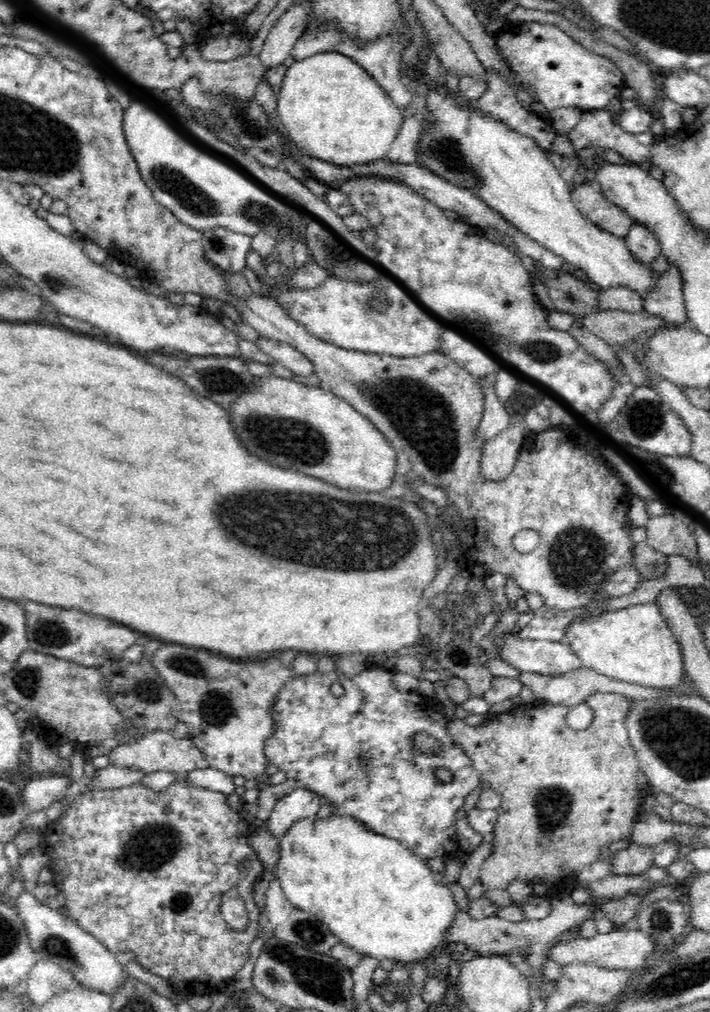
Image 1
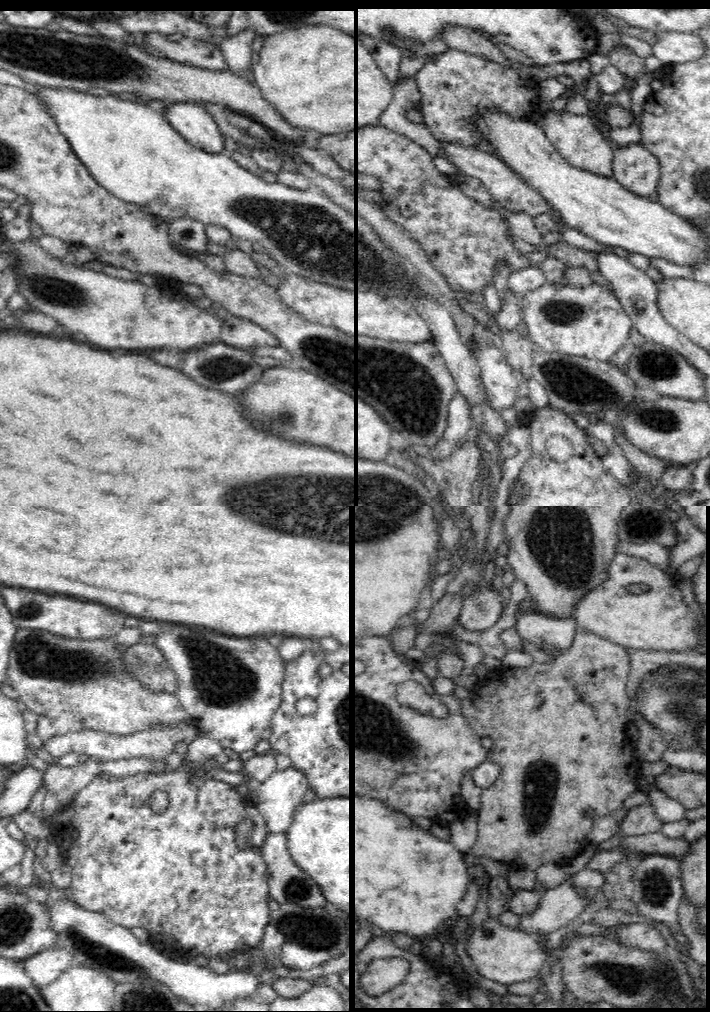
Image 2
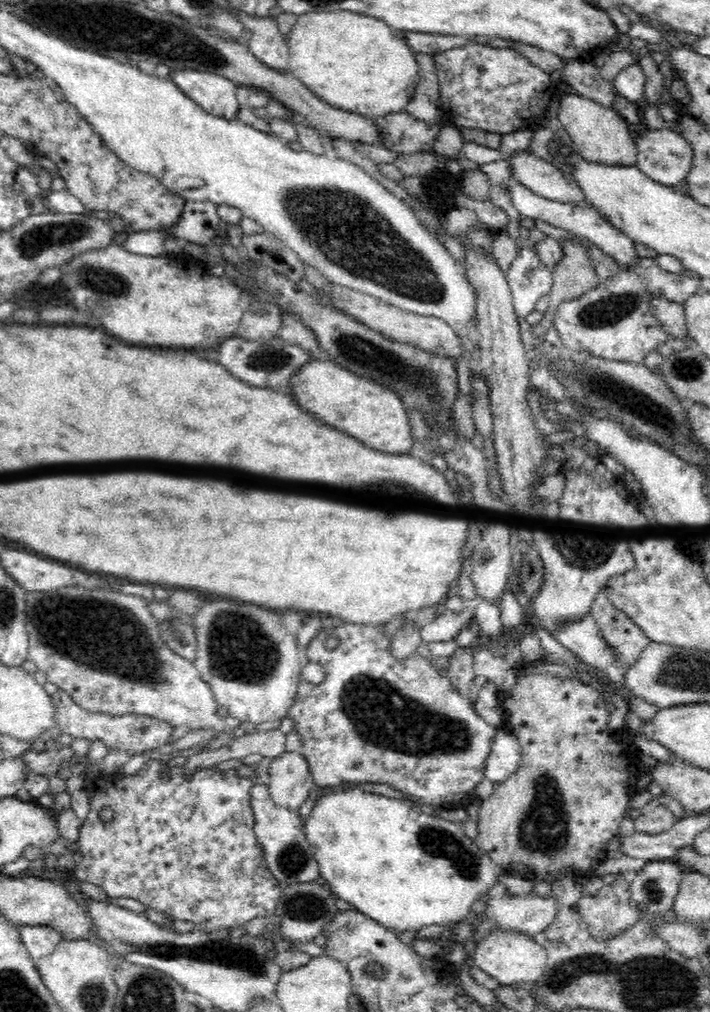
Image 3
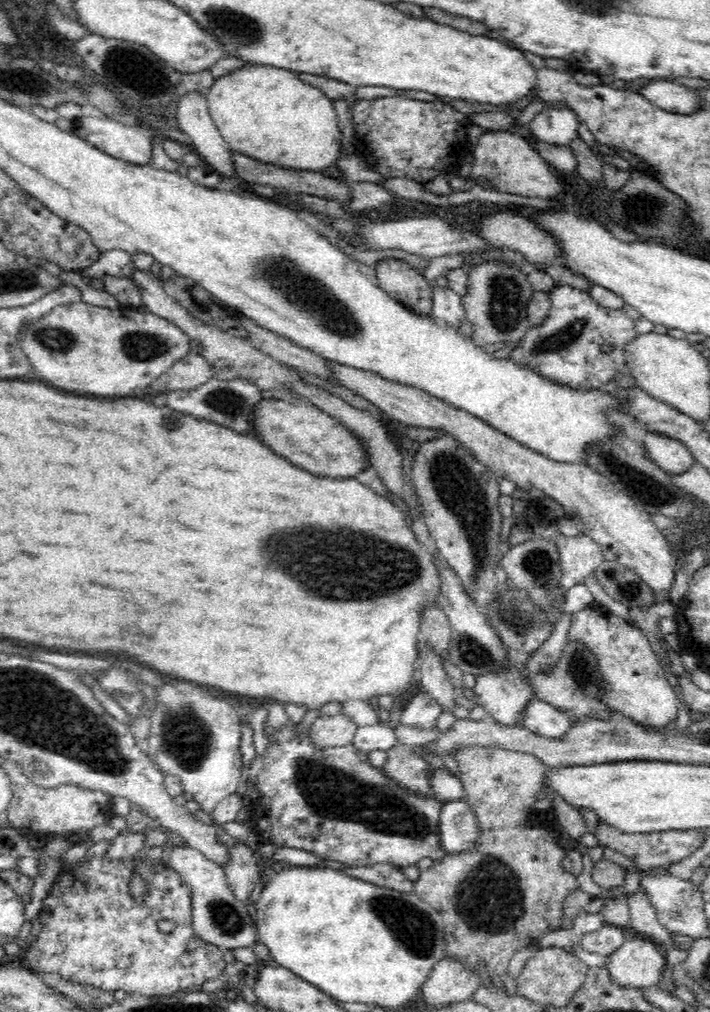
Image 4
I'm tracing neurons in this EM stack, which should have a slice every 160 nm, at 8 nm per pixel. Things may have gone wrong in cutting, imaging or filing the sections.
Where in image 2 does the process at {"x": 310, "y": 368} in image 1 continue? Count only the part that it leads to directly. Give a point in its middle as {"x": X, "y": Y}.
{"x": 238, "y": 332}

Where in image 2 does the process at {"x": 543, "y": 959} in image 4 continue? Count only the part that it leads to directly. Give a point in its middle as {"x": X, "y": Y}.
{"x": 616, "y": 877}

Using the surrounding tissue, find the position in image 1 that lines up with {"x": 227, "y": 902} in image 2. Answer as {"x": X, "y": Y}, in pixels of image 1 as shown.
{"x": 224, "y": 934}

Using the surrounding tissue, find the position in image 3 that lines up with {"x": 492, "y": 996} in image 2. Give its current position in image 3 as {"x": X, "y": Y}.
{"x": 491, "y": 985}

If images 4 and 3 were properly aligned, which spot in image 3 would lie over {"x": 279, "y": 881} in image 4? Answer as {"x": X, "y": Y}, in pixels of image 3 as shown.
{"x": 335, "y": 814}

